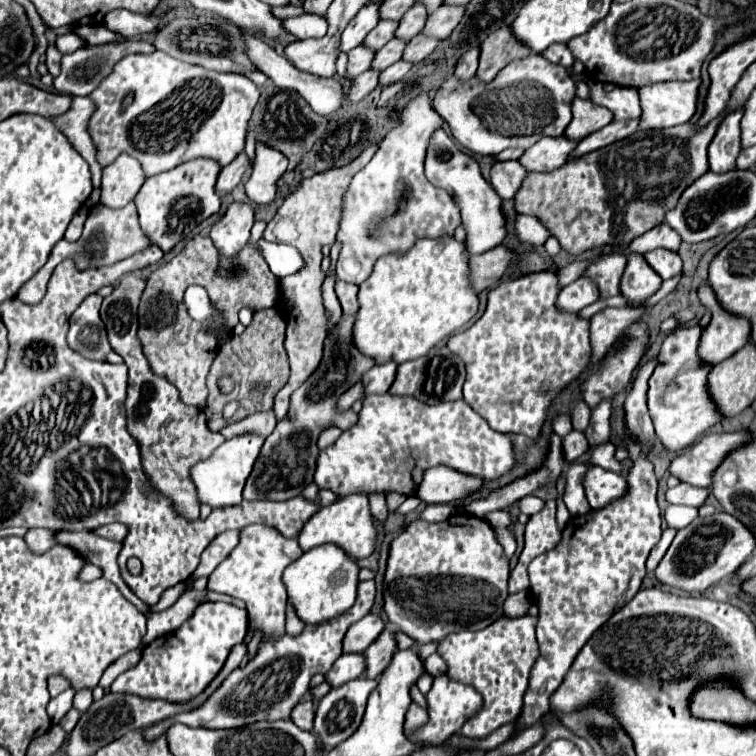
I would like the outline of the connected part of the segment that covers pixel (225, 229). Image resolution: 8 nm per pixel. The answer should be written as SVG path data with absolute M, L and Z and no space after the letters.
M233 202L225 216L213 224L211 240L221 250L221 266L231 266L235 254L247 244L251 226L255 222L255 208L245 202Z

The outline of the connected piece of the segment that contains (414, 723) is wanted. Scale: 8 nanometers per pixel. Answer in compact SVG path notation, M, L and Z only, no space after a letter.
M411 702L409 710L407 710L407 716L405 716L404 731L405 733L413 732L419 728L419 724L425 724L427 720L427 710L421 708L419 704Z

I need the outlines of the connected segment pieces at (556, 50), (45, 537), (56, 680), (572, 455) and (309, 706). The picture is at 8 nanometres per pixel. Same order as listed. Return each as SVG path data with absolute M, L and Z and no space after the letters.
M553 44L553 46L549 46L549 52L545 52L545 54L541 54L541 56L545 56L545 60L549 60L549 62L553 62L553 64L559 64L559 66L565 66L565 68L571 68L571 64L573 64L573 54L569 52L569 48L567 46L563 46L563 44Z
M33 528L33 530L29 530L25 534L25 542L33 552L43 554L45 550L49 550L55 544L53 542L53 534L57 534L57 532L51 532L47 528Z
M49 676L49 694L51 694L51 698L55 698L57 694L61 694L63 690L67 690L67 688L71 688L71 682L69 682L69 678L65 678L65 676Z
M571 430L567 436L561 438L561 448L563 448L565 460L575 460L577 456L581 456L587 450L587 438L583 432Z
M301 702L295 706L291 720L301 728L301 730L313 730L313 714L315 714L315 704L313 702Z

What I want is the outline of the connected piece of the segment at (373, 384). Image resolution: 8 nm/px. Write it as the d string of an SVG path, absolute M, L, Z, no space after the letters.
M385 362L381 366L373 366L369 372L363 374L365 394L385 394L397 374L397 362Z

